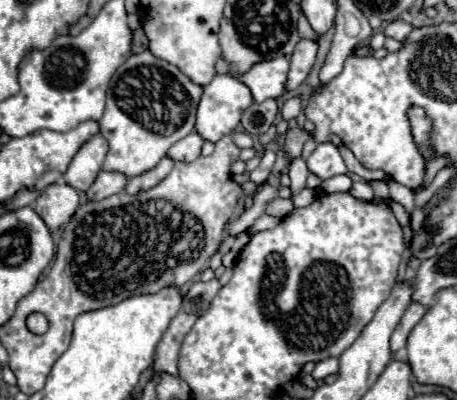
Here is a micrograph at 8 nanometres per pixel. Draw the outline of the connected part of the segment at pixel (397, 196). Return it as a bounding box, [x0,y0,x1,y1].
[387,180,415,214]

